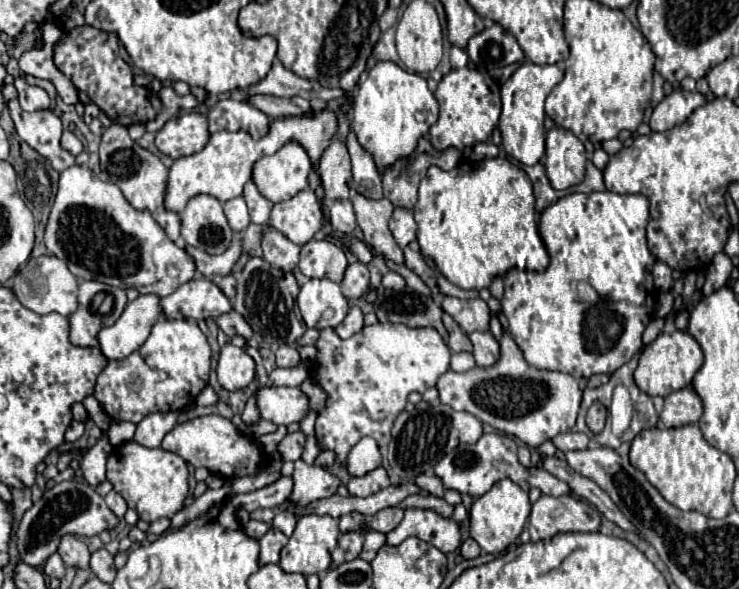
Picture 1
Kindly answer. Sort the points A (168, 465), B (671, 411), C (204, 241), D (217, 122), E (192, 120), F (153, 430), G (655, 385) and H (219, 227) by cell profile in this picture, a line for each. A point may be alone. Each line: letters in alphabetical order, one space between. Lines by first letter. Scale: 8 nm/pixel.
A
B
C H
D
E
F
G

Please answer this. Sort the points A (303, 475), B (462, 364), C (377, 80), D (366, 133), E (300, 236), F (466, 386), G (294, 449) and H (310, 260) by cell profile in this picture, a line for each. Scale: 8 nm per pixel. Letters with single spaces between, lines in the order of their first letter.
A
B
C D
E
F
G
H

